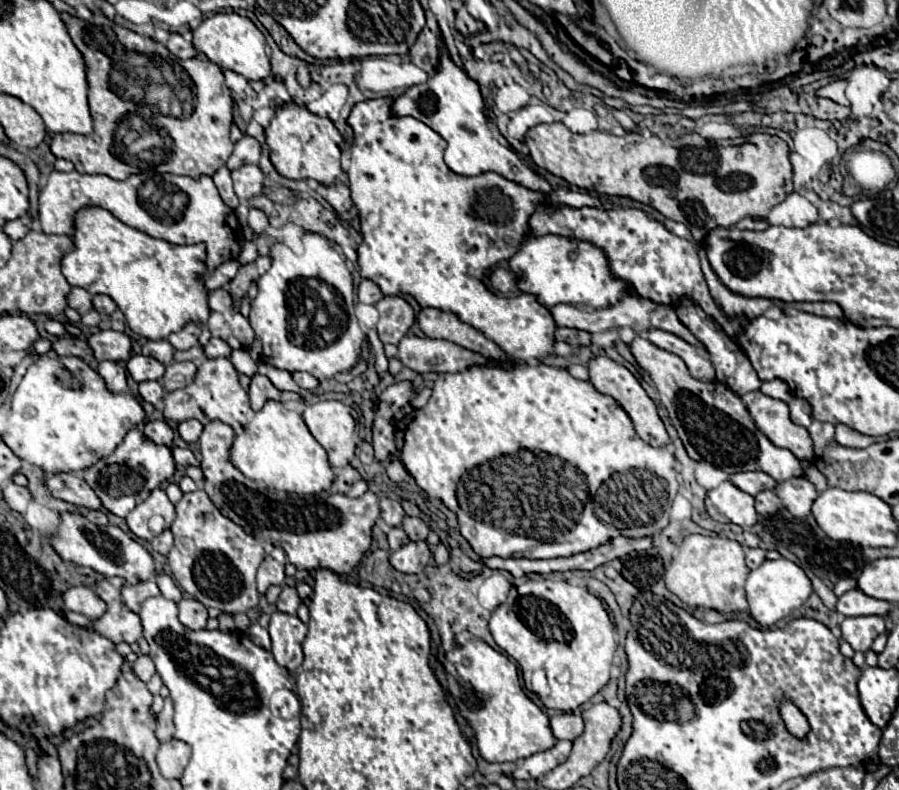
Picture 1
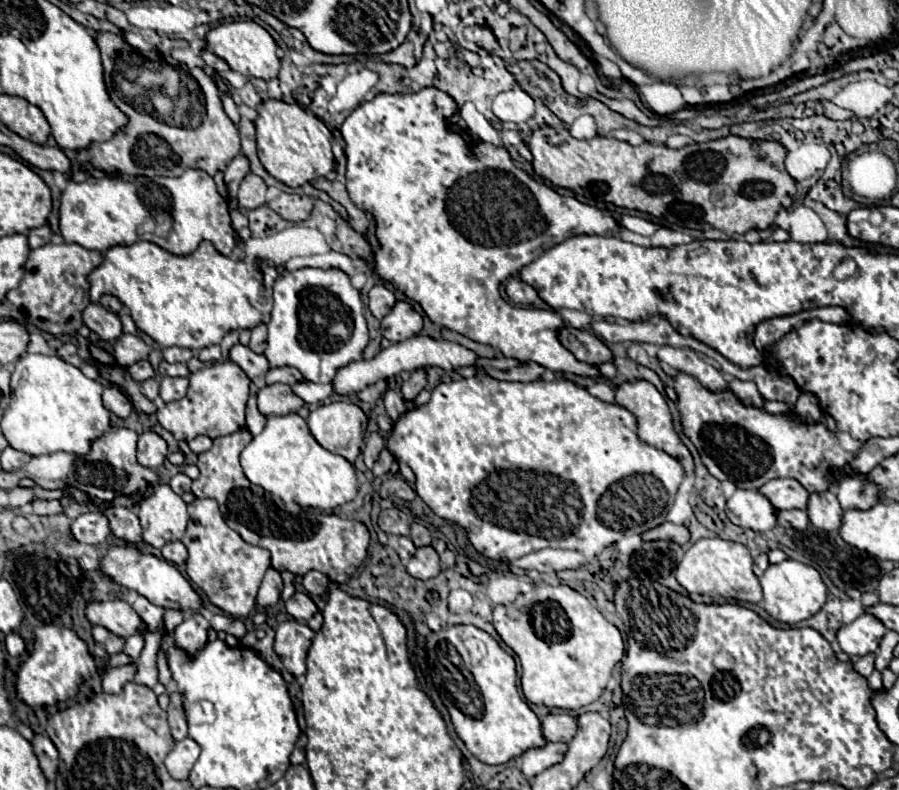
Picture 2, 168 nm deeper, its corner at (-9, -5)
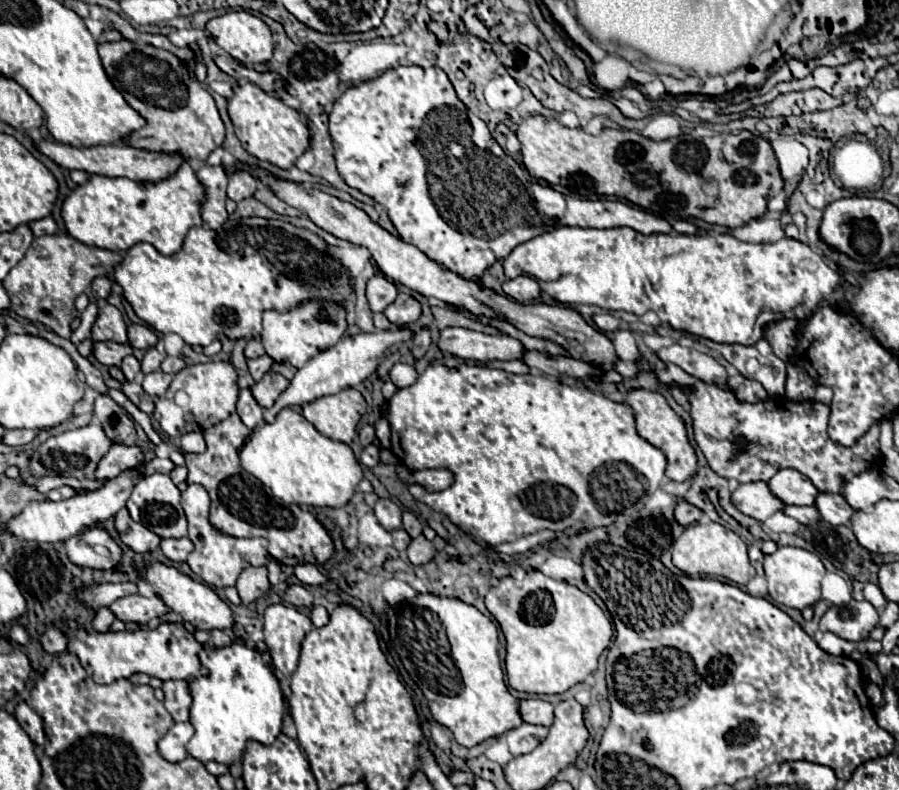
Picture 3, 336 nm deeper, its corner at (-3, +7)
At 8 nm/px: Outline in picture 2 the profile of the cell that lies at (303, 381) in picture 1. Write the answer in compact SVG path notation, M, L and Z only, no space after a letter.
M273 368L267 372L265 376L265 382L267 384L275 384L275 382L281 382L281 384L297 384L297 382L305 382L305 376L297 370L297 368Z

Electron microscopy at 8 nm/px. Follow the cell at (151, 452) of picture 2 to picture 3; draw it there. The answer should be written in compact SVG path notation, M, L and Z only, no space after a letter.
M113 444L109 452L101 458L101 464L97 464L97 472L93 472L93 478L97 480L109 480L117 476L121 470L135 466L143 456L143 450L139 446L123 446Z

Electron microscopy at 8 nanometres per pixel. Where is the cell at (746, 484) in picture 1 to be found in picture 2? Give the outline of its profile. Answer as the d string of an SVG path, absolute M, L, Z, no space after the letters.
M779 478L779 480L769 480L765 486L759 488L763 496L769 498L769 502L777 510L789 510L789 508L807 508L807 496L809 492L793 478Z

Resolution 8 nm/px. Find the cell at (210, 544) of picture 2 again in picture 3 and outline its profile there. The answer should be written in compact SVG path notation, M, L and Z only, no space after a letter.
M201 484L187 486L187 490L181 494L181 506L183 506L187 520L189 520L189 538L195 544L195 550L189 554L187 564L207 584L213 584L217 588L235 586L235 580L243 568L263 566L269 562L265 538L233 538L233 536L221 534L217 528L211 526L211 522L209 522L209 494Z

